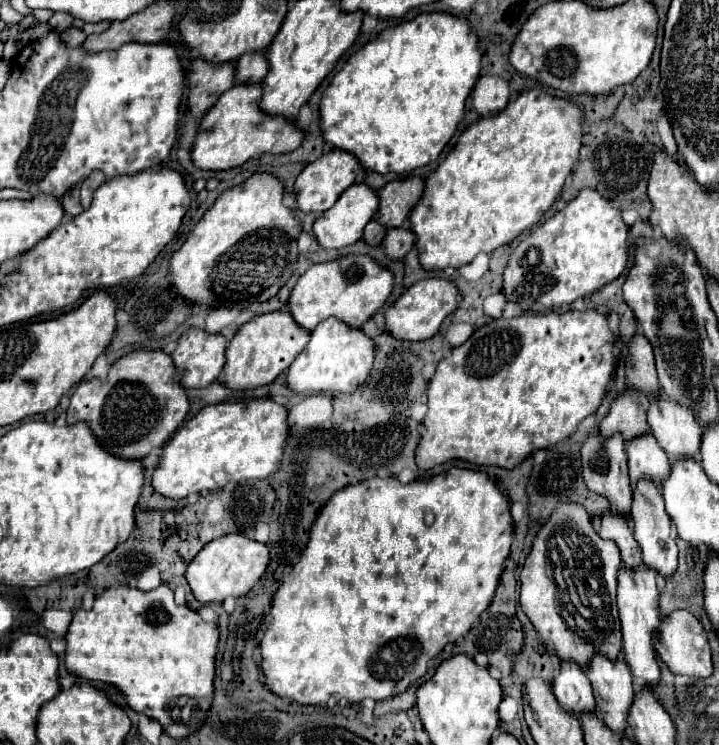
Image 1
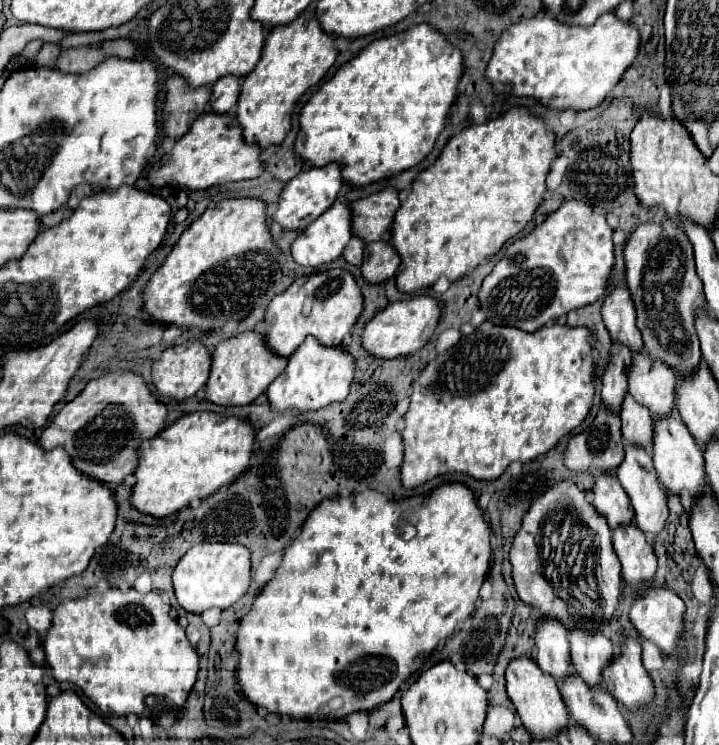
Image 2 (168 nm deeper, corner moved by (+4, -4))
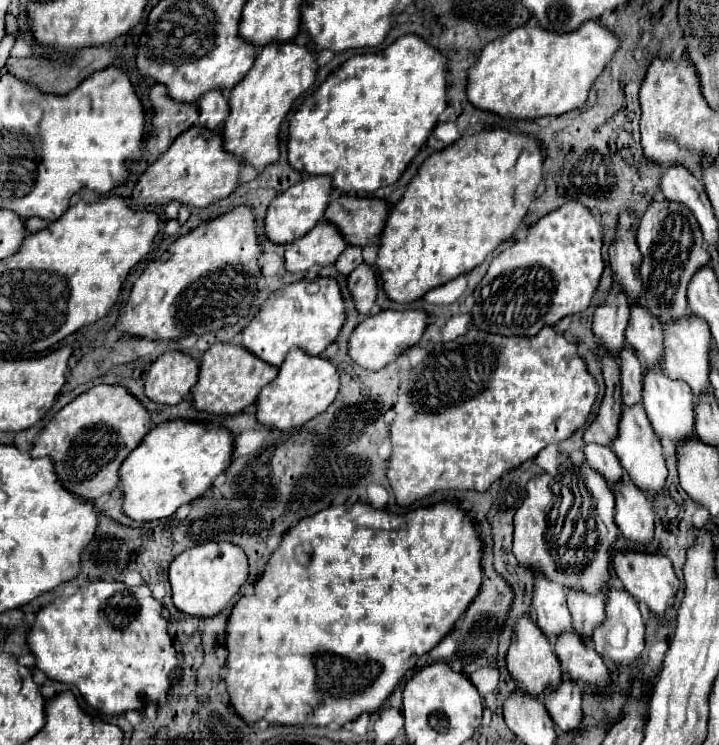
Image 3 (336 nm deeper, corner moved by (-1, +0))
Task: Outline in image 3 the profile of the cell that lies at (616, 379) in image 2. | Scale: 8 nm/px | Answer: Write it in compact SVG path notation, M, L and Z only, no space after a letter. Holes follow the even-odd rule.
M612 284L602 304L594 310L592 332L596 340L602 342L602 346L606 346L606 350L610 350L610 354L614 356L618 356L618 352L626 342L624 330L628 314L630 314L630 300L626 298L626 292L622 290L620 284Z

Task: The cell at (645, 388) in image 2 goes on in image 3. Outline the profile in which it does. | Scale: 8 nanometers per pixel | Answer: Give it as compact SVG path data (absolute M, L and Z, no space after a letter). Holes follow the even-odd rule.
M630 304L630 320L626 326L626 340L644 358L644 368L662 364L662 324L646 306Z

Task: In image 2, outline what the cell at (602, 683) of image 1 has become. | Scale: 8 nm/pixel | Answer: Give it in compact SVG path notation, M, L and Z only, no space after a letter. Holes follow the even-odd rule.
M571 630L569 642L577 674L589 688L599 688L603 682L603 670L615 658L611 640L601 632L593 636L591 630Z

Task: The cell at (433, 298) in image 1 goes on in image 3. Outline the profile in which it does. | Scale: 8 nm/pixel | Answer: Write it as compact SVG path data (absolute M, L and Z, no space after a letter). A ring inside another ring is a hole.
M384 310L370 318L364 318L350 334L348 340L348 356L366 370L382 370L390 362L394 362L400 354L404 354L408 348L416 346L426 330L426 314L422 310Z

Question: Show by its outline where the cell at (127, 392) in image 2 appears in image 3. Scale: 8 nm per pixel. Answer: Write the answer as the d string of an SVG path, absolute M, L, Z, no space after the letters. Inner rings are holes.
M100 384L82 392L56 412L36 436L30 456L48 456L54 462L54 474L68 492L82 500L96 502L102 494L118 488L120 464L150 428L150 414L126 388Z

